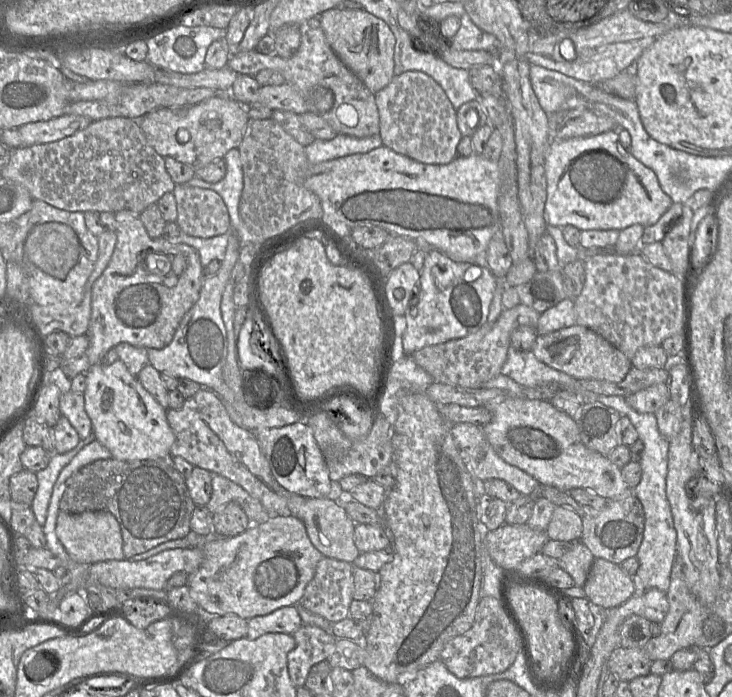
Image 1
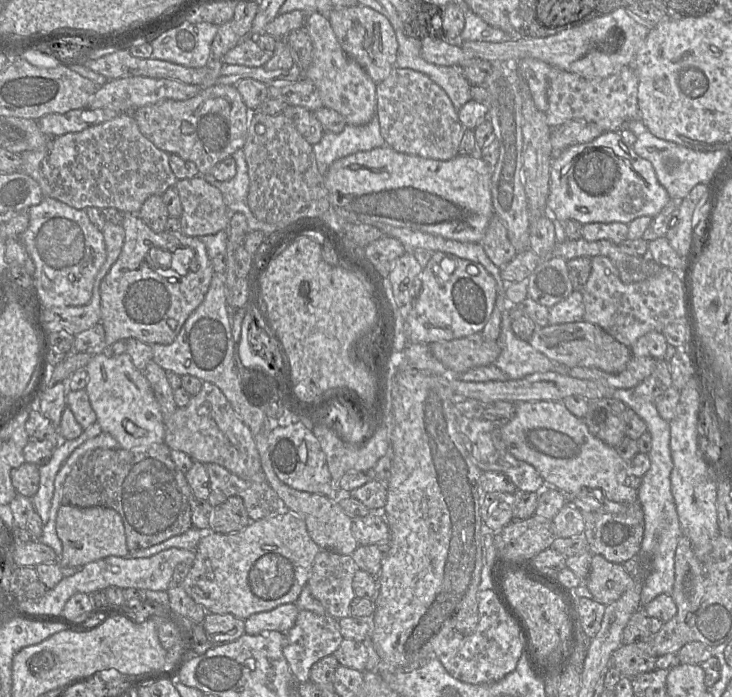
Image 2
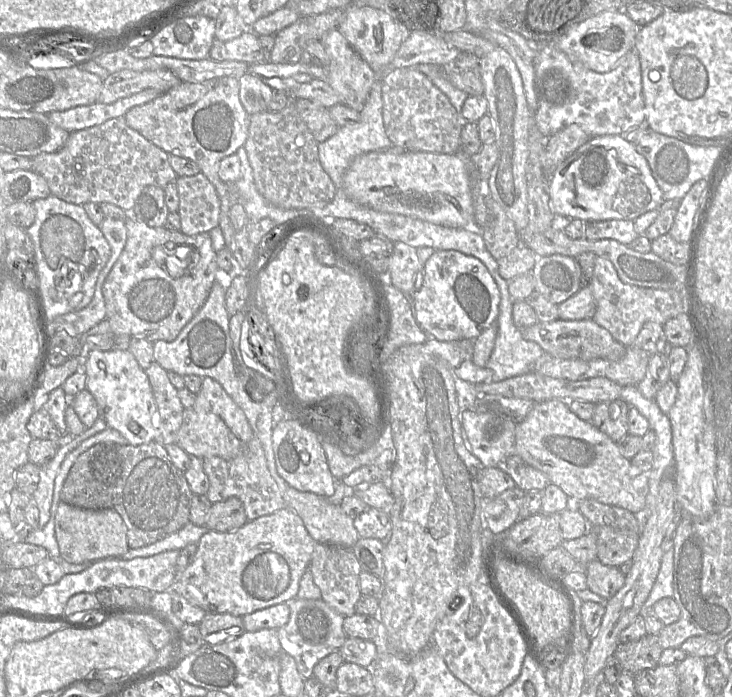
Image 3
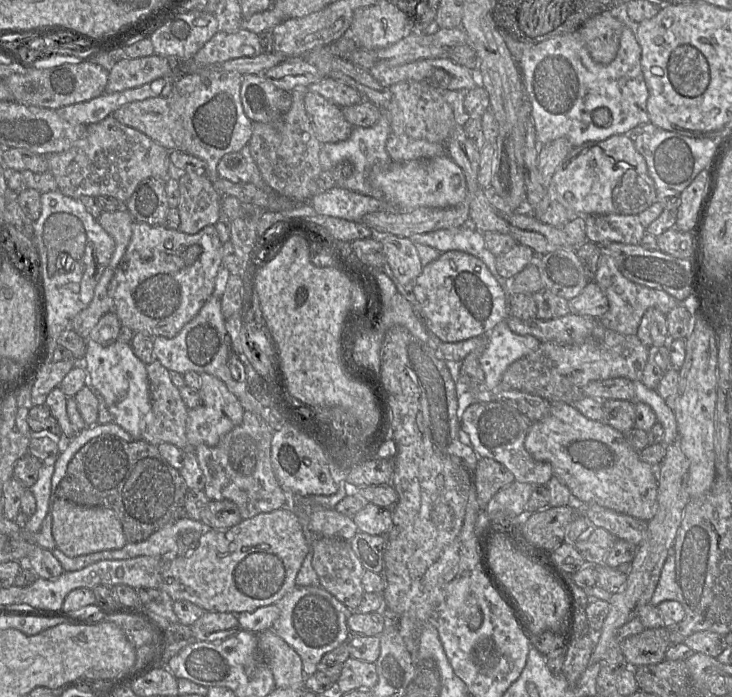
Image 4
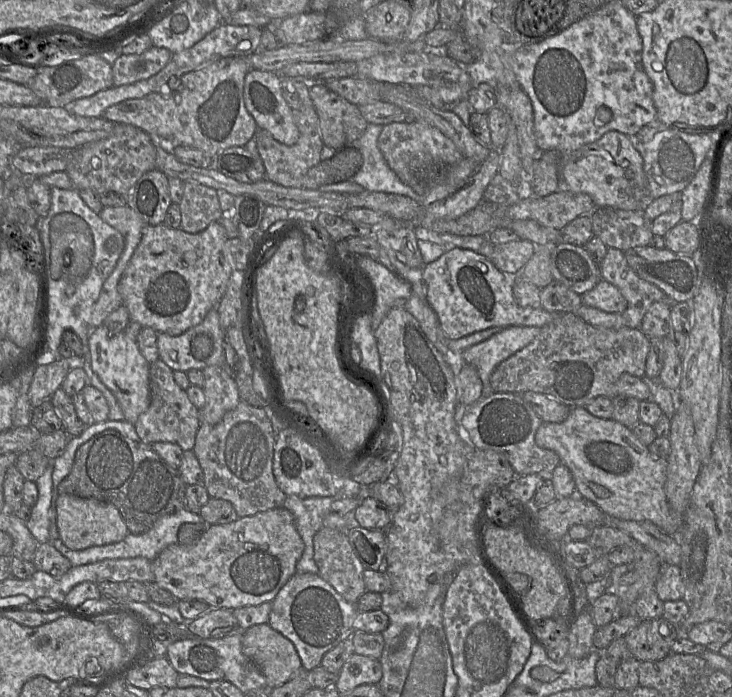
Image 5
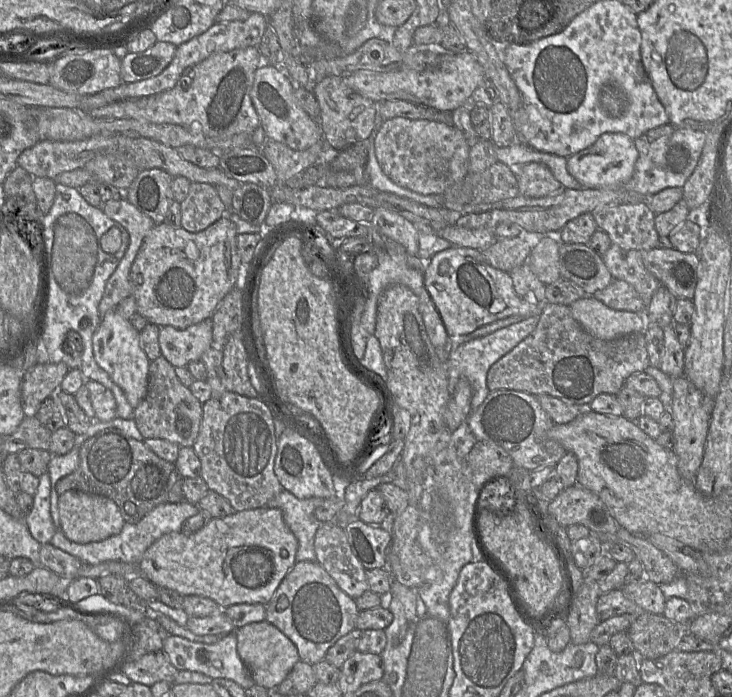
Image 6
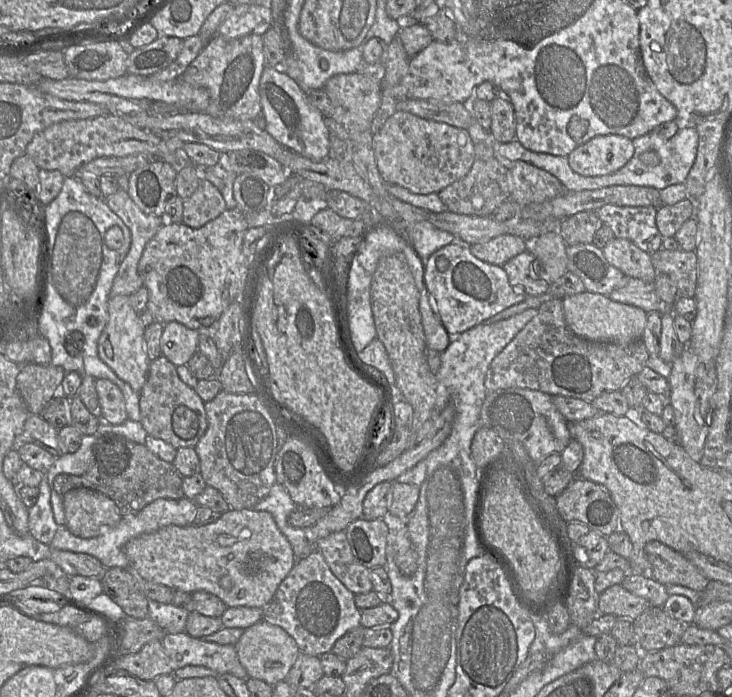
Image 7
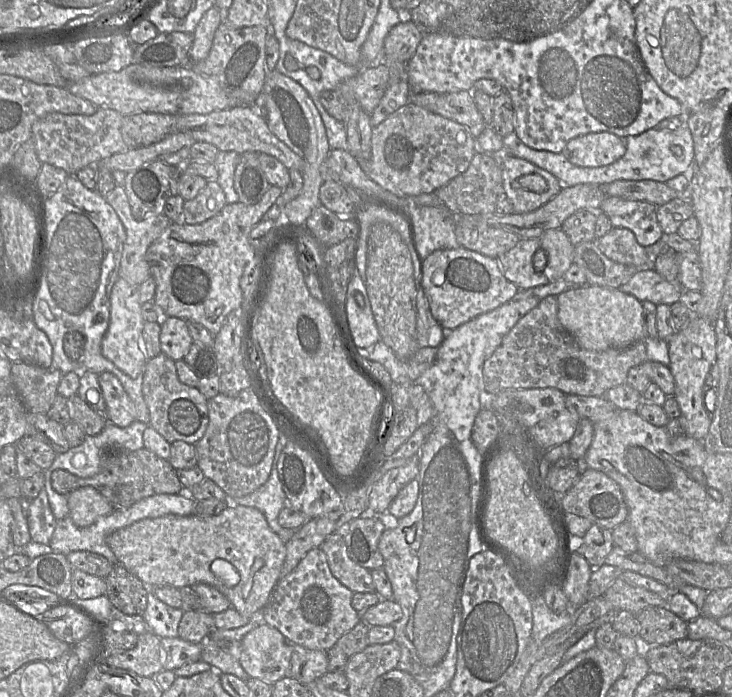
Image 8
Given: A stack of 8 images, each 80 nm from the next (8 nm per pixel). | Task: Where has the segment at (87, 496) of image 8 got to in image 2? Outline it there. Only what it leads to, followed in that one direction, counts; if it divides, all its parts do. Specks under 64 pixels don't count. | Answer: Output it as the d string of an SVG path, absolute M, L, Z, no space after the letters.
M61 505L56 517L56 534L62 544L62 555L58 558L61 569L83 567L108 556L126 557L129 553L122 518L112 508Z

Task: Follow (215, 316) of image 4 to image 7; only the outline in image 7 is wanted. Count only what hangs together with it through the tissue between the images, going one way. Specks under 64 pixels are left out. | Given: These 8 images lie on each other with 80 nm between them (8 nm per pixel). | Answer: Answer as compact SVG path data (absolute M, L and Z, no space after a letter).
M171 321L163 324L161 335L161 353L176 367L187 365L189 359L198 350L199 329Z

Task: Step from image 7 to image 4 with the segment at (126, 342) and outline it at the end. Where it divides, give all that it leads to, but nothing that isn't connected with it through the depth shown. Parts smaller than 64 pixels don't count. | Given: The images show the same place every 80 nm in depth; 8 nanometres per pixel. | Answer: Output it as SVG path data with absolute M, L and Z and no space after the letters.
M93 340L86 341L85 370L88 385L105 400L106 406L116 423L125 429L133 438L140 438L140 420L151 410L150 390L146 365L134 354L131 344L116 341L110 346L102 346Z

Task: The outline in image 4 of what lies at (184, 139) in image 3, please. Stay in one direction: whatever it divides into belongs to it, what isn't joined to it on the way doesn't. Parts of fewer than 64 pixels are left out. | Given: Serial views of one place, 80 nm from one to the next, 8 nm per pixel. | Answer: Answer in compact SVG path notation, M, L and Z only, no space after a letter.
M220 64L206 65L194 73L180 75L167 97L153 97L122 105L111 115L120 123L135 128L168 151L179 150L205 162L205 175L213 183L218 178L217 165L228 153L239 152L252 136L253 122L244 112L241 102L243 75L236 71L225 71Z

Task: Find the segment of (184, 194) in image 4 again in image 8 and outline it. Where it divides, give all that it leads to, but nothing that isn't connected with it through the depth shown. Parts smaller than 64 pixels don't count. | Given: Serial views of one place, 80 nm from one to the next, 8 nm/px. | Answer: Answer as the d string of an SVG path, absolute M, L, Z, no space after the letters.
M209 181L194 199L185 201L182 221L202 223L218 214L226 204L226 196L219 183Z

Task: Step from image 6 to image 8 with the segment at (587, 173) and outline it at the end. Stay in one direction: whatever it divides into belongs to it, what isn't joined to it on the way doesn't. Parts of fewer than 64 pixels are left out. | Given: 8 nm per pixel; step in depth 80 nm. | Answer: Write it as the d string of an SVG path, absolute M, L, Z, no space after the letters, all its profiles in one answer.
M590 132L571 139L564 154L579 167L601 167L614 163L626 152L625 139L610 132Z

